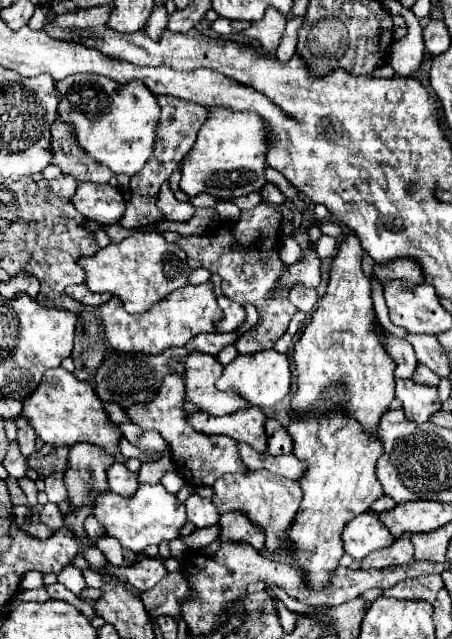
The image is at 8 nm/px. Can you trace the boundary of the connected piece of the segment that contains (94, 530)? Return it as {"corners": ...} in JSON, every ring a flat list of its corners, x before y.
{"corners":[[90,515,86,518,84,522,84,528,90,539,96,539,106,535,104,527,93,515]]}

